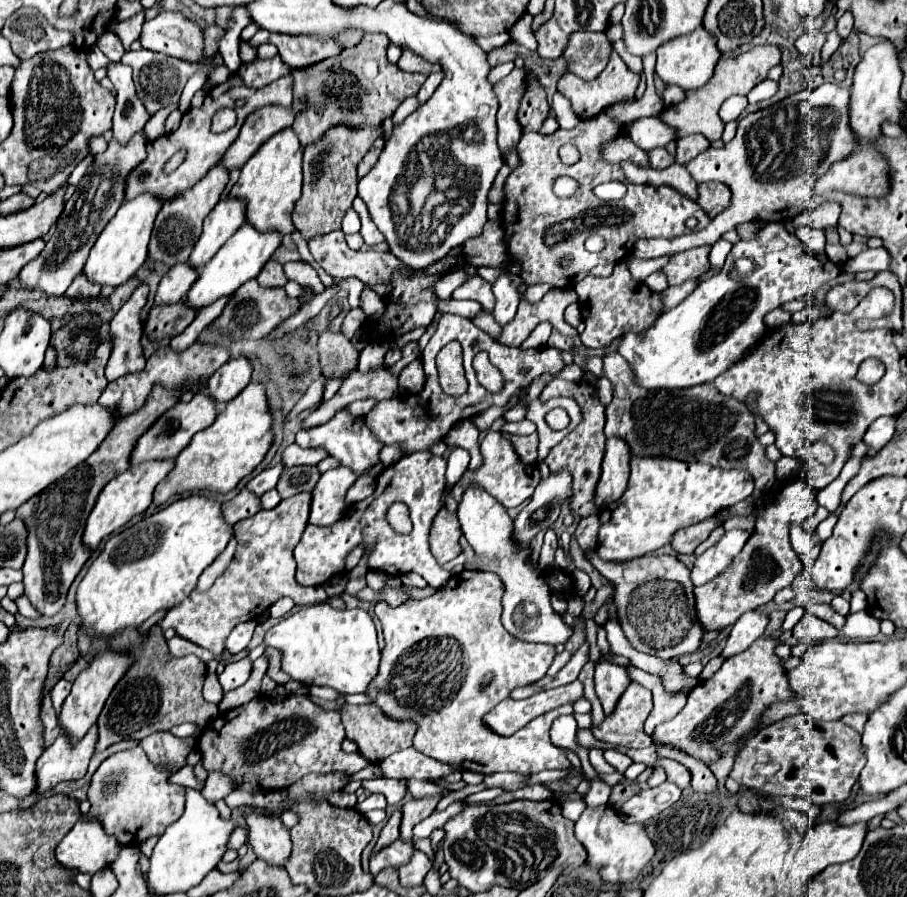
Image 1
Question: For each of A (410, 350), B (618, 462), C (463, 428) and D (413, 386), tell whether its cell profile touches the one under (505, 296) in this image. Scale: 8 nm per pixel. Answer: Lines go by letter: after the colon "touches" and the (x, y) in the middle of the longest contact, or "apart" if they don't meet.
A: apart
B: apart
C: apart
D: apart

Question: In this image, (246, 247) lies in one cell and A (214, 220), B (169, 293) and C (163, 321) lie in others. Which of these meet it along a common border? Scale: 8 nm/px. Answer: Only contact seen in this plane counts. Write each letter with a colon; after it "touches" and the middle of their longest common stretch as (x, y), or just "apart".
A: touches (222, 245)
B: touches (192, 285)
C: touches (189, 306)

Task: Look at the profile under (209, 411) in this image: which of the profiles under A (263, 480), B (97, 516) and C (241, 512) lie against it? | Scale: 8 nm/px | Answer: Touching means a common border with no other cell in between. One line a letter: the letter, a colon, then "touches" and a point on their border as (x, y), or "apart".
A: apart
B: touches (152, 459)
C: apart

